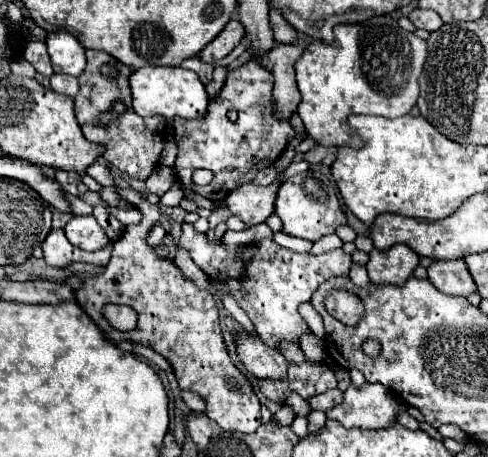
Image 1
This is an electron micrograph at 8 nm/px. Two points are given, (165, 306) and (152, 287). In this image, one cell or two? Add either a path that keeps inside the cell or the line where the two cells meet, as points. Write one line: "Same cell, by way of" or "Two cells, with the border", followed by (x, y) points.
Same cell, by way of (161, 306), (146, 294)

